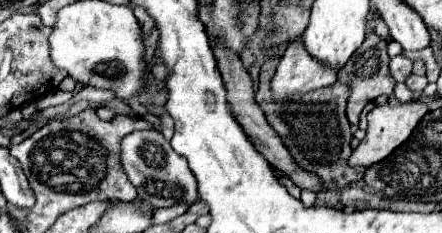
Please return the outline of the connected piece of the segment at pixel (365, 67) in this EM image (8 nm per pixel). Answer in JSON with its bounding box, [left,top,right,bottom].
[337,30,395,130]

